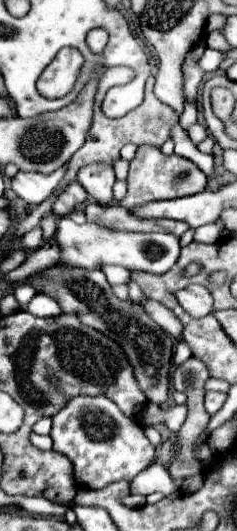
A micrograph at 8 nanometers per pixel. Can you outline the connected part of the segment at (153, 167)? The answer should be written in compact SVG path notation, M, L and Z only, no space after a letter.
M139 146L135 158L129 164L129 176L127 176L127 196L123 200L111 200L113 204L121 204L123 208L133 208L137 204L145 204L151 200L171 200L181 196L191 196L205 190L205 176L203 172L187 158L181 158L177 154L165 156L155 146Z

